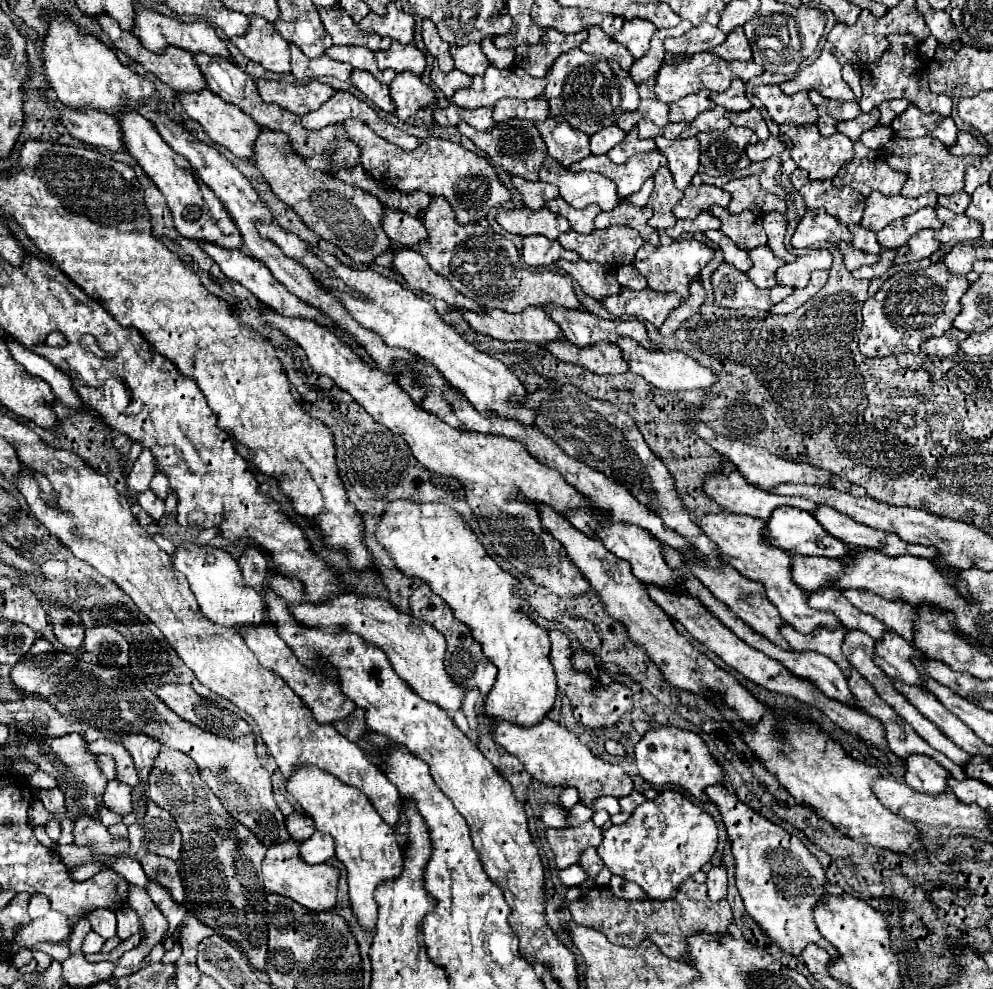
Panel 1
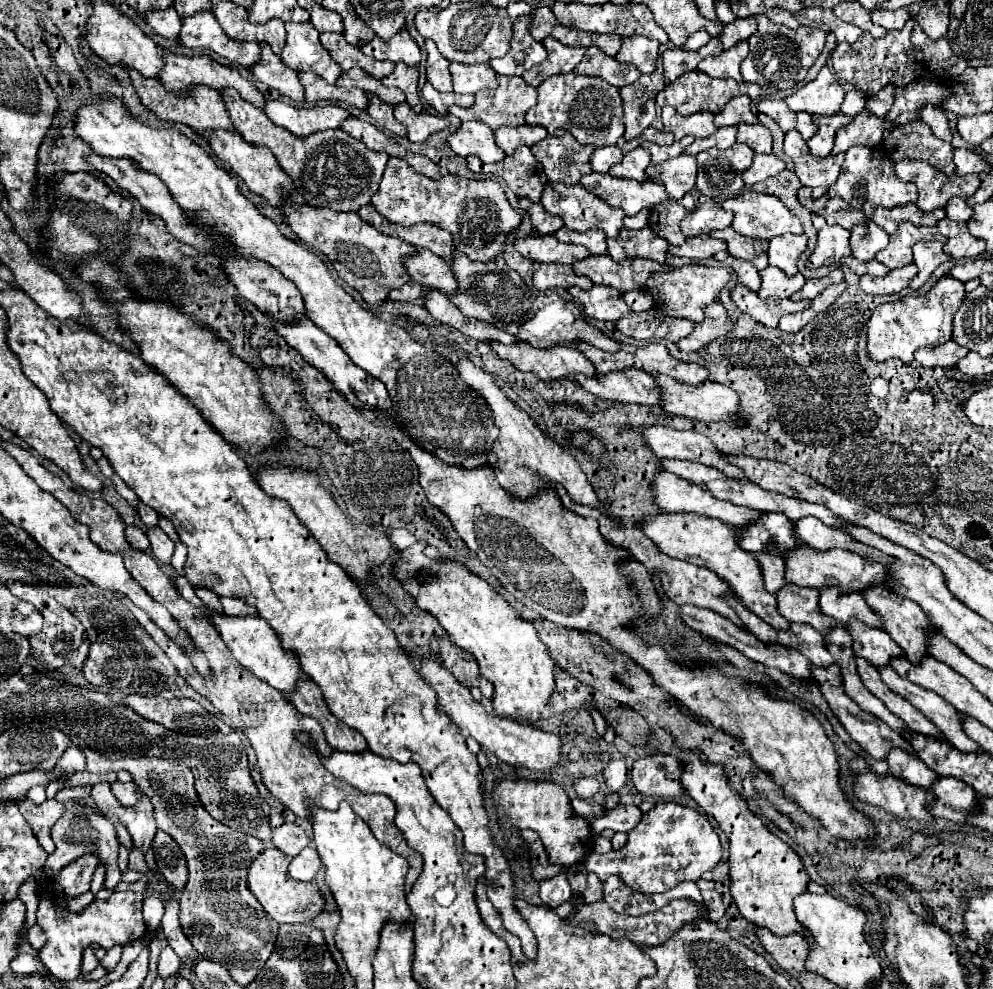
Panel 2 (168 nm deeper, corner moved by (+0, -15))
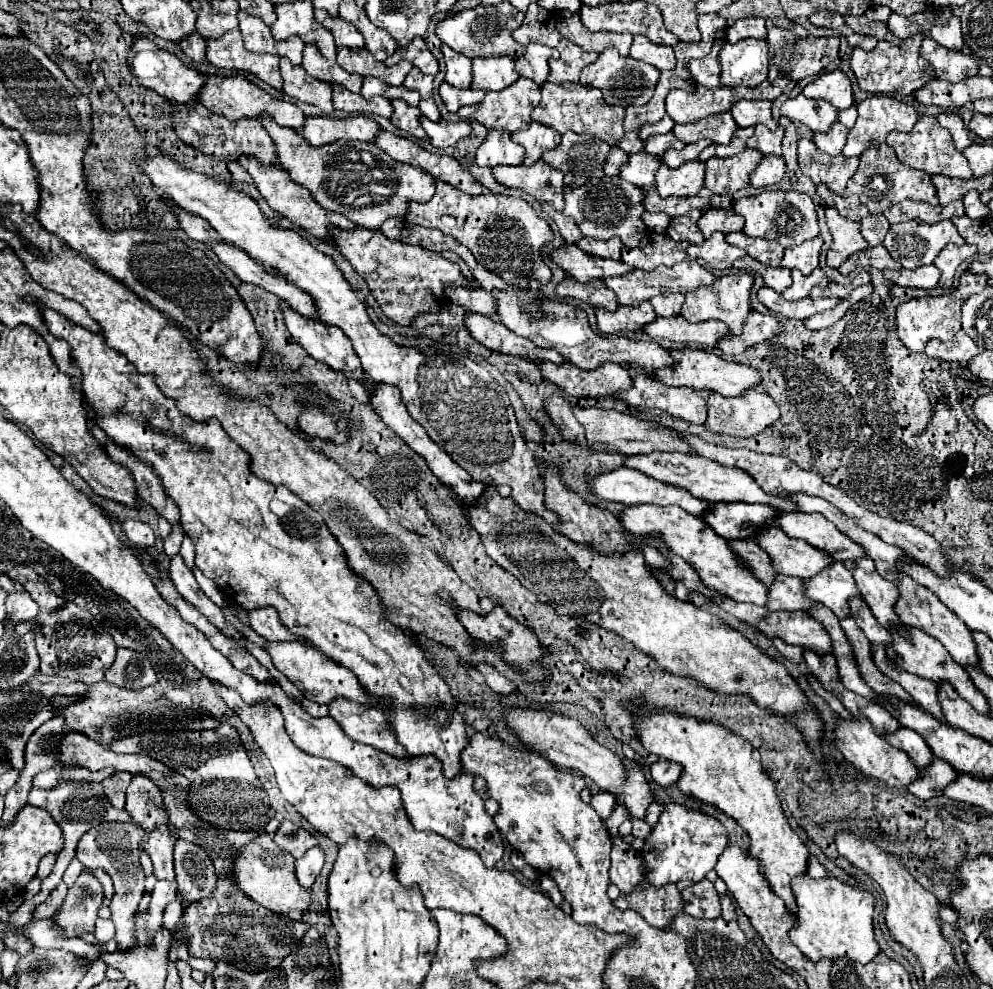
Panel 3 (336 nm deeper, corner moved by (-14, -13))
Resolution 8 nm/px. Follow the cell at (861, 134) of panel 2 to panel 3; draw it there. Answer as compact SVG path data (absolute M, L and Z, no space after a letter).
M876 95L876 97L868 97L864 99L862 103L856 105L858 109L858 119L856 119L856 125L854 129L848 131L848 141L844 145L844 155L846 157L858 157L860 153L864 153L868 147L872 145L880 145L886 141L886 135L890 131L902 131L902 133L908 133L914 123L918 121L918 111L914 105L910 103L904 103L896 97L884 97L884 95Z

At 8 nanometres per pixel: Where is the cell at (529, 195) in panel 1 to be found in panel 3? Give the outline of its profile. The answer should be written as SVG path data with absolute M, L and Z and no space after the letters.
M548 205L546 209L550 211L548 215L550 215L550 217L554 217L554 223L558 225L558 231L560 231L560 235L566 239L566 243L576 243L576 241L582 237L582 233L580 233L578 225L574 223L574 219L566 217L564 213L554 213L550 205Z

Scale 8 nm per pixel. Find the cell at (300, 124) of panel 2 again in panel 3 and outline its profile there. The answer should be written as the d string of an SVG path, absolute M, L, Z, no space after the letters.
M306 117L306 129L302 131L302 137L312 147L322 147L338 139L372 143L378 131L380 131L378 123L370 117L348 117L348 119Z

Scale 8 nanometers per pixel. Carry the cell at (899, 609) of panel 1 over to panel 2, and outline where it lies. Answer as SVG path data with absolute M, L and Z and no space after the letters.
M824 587L824 591L820 591L820 609L824 615L842 625L846 625L850 619L856 619L868 627L884 627L882 619L860 593L846 593L836 587Z

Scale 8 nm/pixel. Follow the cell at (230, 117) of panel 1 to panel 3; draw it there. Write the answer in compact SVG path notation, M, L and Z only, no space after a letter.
M246 157L246 161L240 161L240 165L250 173L250 177L254 179L256 189L260 191L264 201L274 211L278 211L282 217L290 219L296 227L308 231L312 237L328 241L328 239L332 239L330 229L356 229L358 227L356 223L352 223L350 219L342 217L338 213L326 213L326 209L322 209L316 201L312 201L312 197L310 197L310 193L306 189L302 189L302 187L294 185L294 181L290 181L290 175L284 173L280 169L280 165L274 165L274 169L266 169L266 167L260 167L258 161L250 161L250 157Z

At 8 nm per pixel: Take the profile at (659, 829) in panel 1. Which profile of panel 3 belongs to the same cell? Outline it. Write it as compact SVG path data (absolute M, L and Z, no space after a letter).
M678 803L666 805L658 825L652 829L642 849L646 879L658 887L674 883L680 891L684 891L686 887L704 879L706 873L716 867L718 853L726 849L726 837L728 831L716 817Z

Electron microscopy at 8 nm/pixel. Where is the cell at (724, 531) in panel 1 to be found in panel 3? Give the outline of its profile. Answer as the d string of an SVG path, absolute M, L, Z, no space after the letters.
M632 505L626 507L620 513L620 525L632 533L632 535L646 535L652 537L652 533L658 533L658 537L666 543L666 547L672 553L678 553L686 563L690 563L696 573L700 575L700 581L716 591L718 595L730 597L734 601L748 601L754 605L764 607L766 605L766 593L768 589L750 575L750 571L730 553L730 547L726 545L726 539L718 537L710 531L706 523L702 523L700 517L694 517L686 513L684 509L674 507L660 507L660 505Z

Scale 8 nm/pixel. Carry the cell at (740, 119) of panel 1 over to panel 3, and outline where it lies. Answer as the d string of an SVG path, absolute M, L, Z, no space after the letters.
M758 125L754 137L748 141L748 147L758 149L762 155L780 155L782 137L784 137L784 127L778 127L776 131L770 131L768 127Z

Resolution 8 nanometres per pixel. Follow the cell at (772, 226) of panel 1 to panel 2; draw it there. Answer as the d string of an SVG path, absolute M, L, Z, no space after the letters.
M780 235L768 241L768 263L782 269L788 277L794 277L798 273L796 259L806 249L808 237L802 235Z

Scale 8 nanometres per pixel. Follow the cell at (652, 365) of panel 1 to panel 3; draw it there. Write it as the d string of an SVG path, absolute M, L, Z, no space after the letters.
M752 389L746 393L746 397L722 397L718 393L710 393L708 397L708 419L704 427L714 433L724 433L732 437L752 437L762 433L766 427L770 427L774 421L780 419L780 409L776 401L766 395L764 389Z

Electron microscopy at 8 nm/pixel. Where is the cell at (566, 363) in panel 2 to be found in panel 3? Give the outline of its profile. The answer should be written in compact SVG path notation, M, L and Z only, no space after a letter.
M540 363L538 367L548 381L556 383L562 391L566 391L572 397L606 397L630 389L634 383L630 371L618 365L602 365L602 369L594 369L594 373L580 371L572 363Z

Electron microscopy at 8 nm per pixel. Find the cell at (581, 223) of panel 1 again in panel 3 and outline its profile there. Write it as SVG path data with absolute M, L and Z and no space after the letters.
M582 237L576 245L588 255L616 259L616 261L620 259L620 251L622 251L622 241L618 241L618 237L614 237L610 241L590 241L590 237Z

